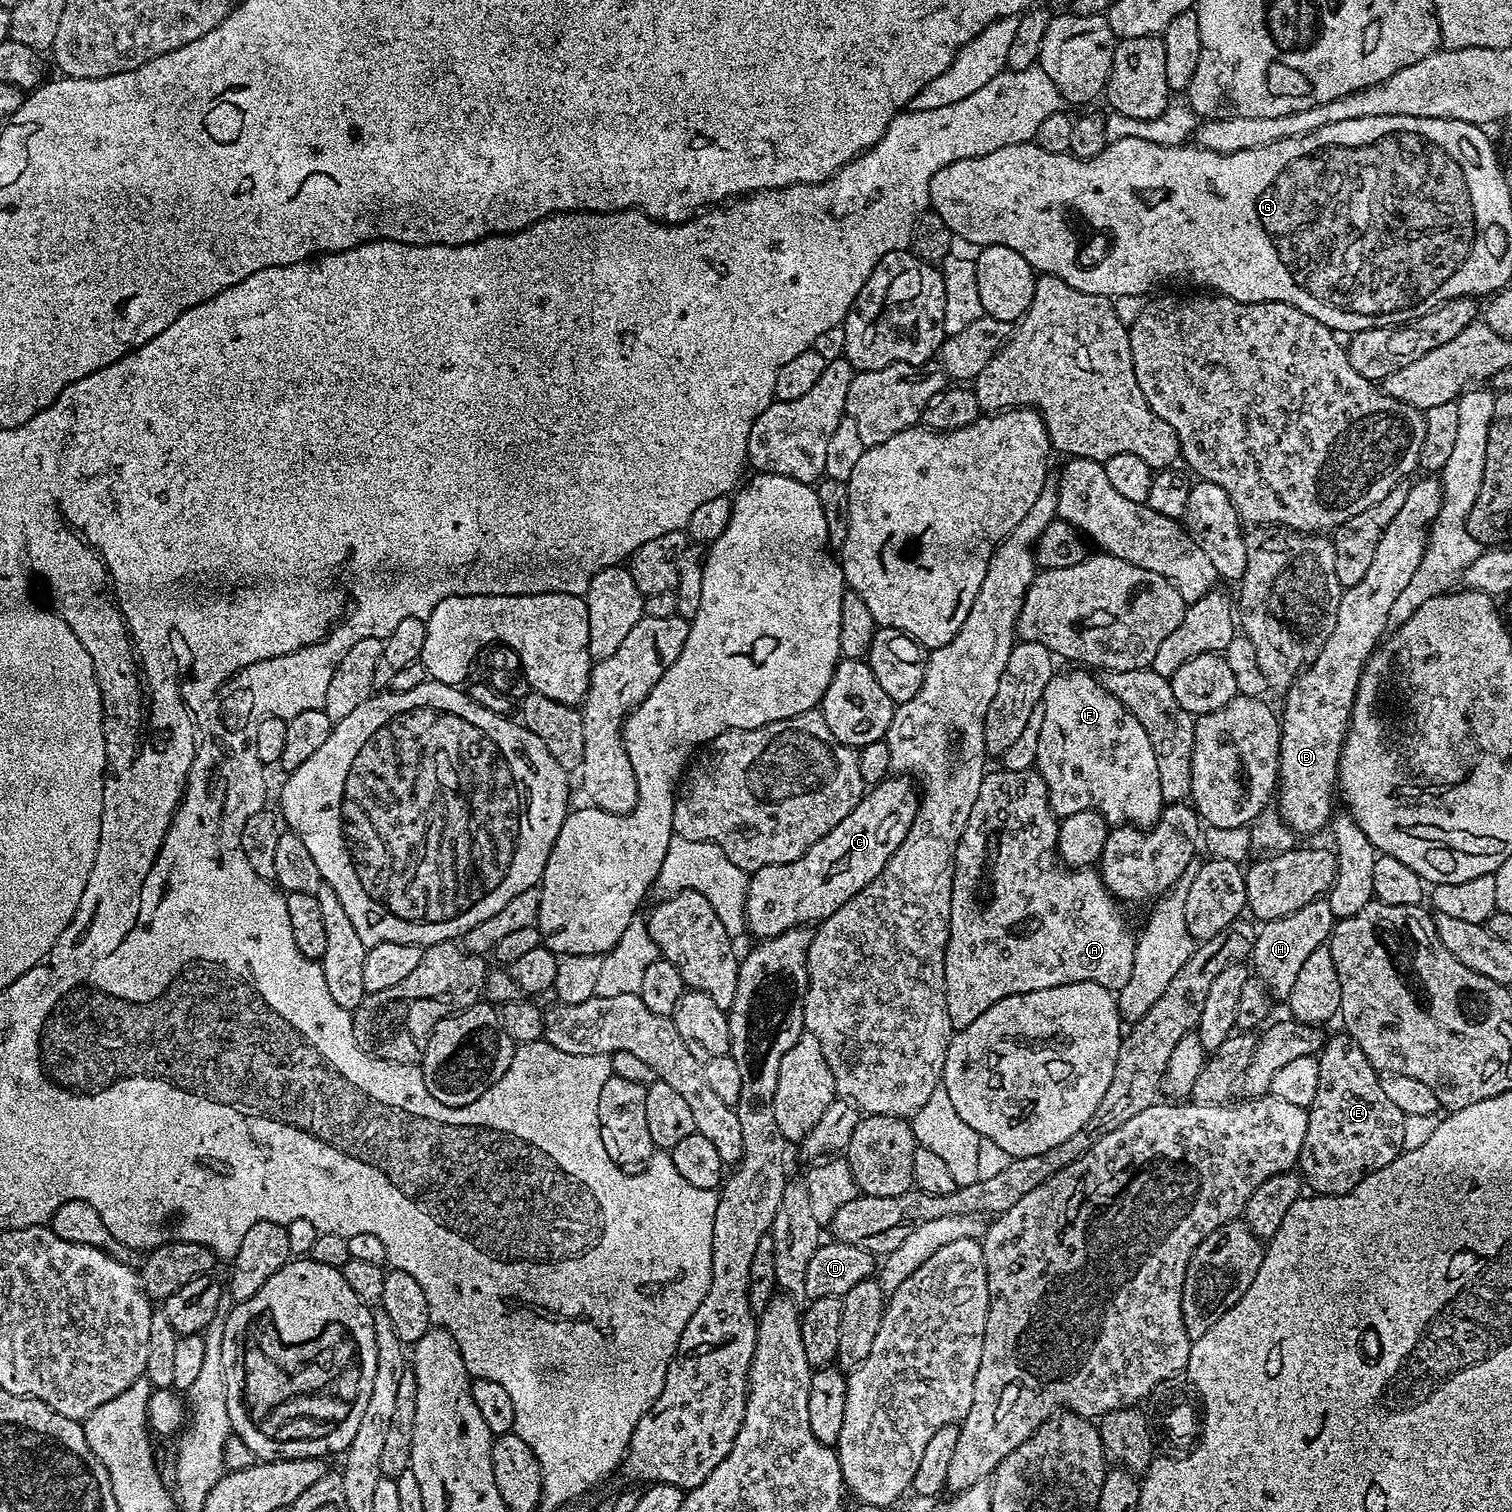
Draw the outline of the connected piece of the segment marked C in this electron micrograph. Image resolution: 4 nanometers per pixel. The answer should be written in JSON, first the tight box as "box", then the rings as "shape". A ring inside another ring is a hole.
{"box":[746,775,920,940],"shape":[[[889,775],[881,784],[871,785],[858,806],[826,834],[802,858],[789,864],[762,866],[748,878],[746,894],[747,931],[760,940],[782,934],[791,928],[812,926],[834,910],[846,906],[890,862],[894,850],[902,846],[920,809],[920,792],[912,777]]]}

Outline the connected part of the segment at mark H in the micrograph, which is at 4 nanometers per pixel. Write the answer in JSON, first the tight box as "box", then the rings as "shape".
{"box":[1250,898,1336,1001],"shape":[[[1321,898],[1302,906],[1302,910],[1294,910],[1294,914],[1286,914],[1286,918],[1266,920],[1259,925],[1250,964],[1255,975],[1277,1001],[1287,1001],[1290,990],[1294,990],[1294,982],[1298,979],[1302,962],[1306,962],[1312,951],[1327,945],[1336,921],[1327,899]]]}

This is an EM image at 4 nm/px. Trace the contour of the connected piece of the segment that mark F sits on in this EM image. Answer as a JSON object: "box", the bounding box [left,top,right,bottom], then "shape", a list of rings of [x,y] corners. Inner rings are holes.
{"box":[1034,671,1166,828],"shape":[[[1072,671],[1076,672],[1053,674],[1042,701],[1042,730],[1038,734],[1034,767],[1046,782],[1052,813],[1063,818],[1079,812],[1100,812],[1109,826],[1135,824],[1137,828],[1151,828],[1166,805],[1162,785],[1158,782],[1158,758],[1154,758],[1150,737],[1142,730],[1142,722],[1138,722],[1138,718],[1134,718],[1134,714],[1130,714],[1097,677],[1095,680],[1091,671]]]}

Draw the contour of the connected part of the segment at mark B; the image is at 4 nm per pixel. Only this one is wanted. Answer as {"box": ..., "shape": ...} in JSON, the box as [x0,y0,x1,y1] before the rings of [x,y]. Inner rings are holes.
{"box":[1278,478,1444,834],"shape":[[[1424,478],[1409,487],[1402,510],[1384,528],[1370,562],[1370,570],[1358,586],[1343,589],[1338,618],[1326,646],[1299,678],[1283,693],[1284,712],[1280,716],[1280,774],[1278,811],[1284,823],[1297,834],[1320,832],[1329,827],[1334,815],[1332,795],[1338,792],[1340,751],[1364,666],[1389,631],[1388,615],[1394,598],[1414,578],[1418,562],[1428,545],[1428,530],[1444,501],[1444,491],[1436,478]]]}

